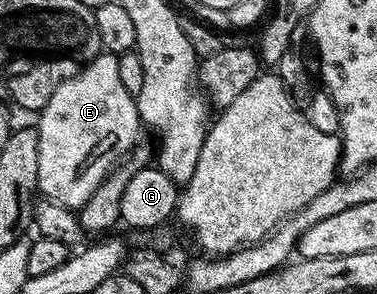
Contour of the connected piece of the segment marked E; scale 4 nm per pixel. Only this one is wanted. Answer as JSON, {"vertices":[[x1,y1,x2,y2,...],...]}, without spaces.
{"vertices":[[102,52,97,58,92,59,83,68,77,69,73,78,68,78,57,81,54,92,50,96,50,100,44,106,43,110,39,111,38,118,40,123,35,123,34,129,38,132,38,190,47,201,56,202,60,206,67,206,69,208,79,208,86,204,86,200,90,200,90,196,94,196,94,190,102,184,104,177,112,171,113,166,121,161,127,155,128,151,133,146,137,145,138,139,136,138,142,131,142,123,140,120,140,113,136,107,136,99,130,93,126,92,126,88,122,84,122,79,118,77,118,57,114,54]]}

